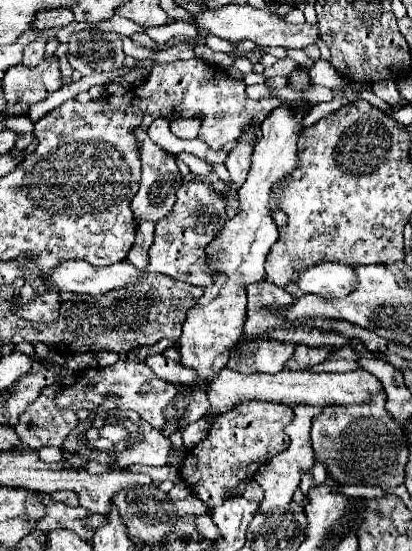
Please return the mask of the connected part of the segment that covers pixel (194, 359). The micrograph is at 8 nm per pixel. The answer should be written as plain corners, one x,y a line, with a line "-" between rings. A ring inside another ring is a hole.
280,105
260,125
262,137
256,143
256,149
252,155
252,169
248,173
246,183
238,191
242,211
224,225
220,235
206,249
212,271
216,273
216,281
214,285
204,289
204,295
190,309
182,327
182,337
178,341
178,349
182,355
180,363
196,369
200,377
206,377
206,379
214,377
228,363
230,349
242,337
242,331
244,331
242,325
246,321
244,287
248,283
264,281
266,277
264,261
268,257
270,247
278,241
278,227
270,211
272,187
278,185
278,181
286,179
298,167
298,137
302,135
302,129
304,129
302,119
306,115
308,111
290,113
286,105

